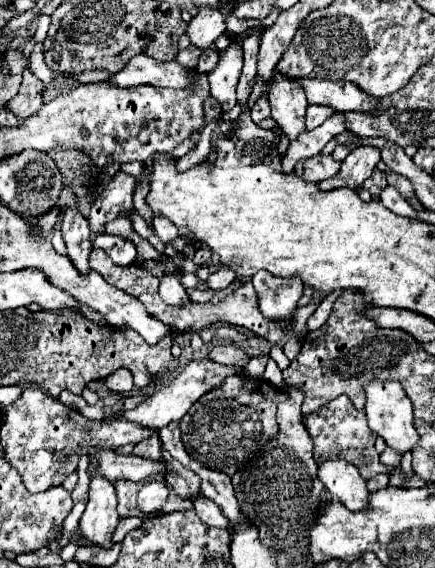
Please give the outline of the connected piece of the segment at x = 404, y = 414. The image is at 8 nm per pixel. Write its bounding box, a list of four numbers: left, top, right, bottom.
[366,380,418,454]

